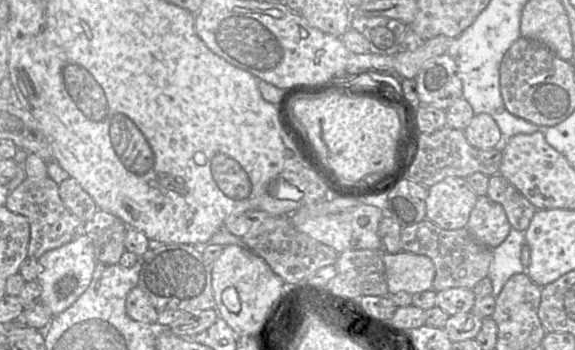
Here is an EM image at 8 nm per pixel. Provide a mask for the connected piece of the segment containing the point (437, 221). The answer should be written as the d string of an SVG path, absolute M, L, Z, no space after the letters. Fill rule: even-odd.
M446 177L427 188L425 218L443 230L465 228L477 198L466 178Z

